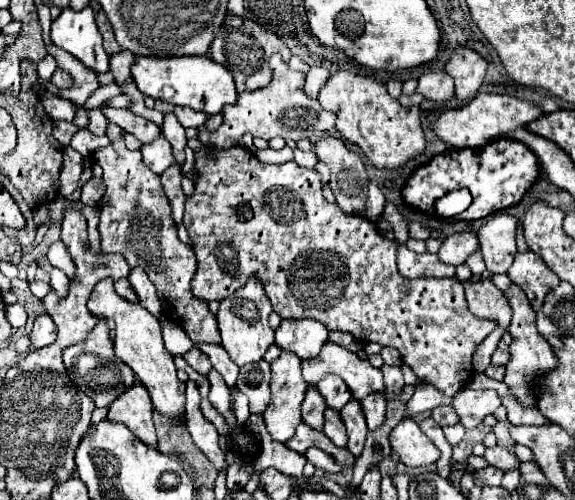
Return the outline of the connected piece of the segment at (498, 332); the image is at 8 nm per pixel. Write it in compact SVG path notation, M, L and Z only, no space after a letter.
M495 329L495 331L481 343L481 347L477 347L477 353L473 355L475 373L483 373L483 371L487 369L487 365L491 363L491 355L493 355L493 351L497 349L497 343L499 343L499 339L503 337L505 331L507 331L507 329Z

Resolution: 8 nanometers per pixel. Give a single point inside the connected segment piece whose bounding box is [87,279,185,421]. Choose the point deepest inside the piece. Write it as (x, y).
(138, 343)

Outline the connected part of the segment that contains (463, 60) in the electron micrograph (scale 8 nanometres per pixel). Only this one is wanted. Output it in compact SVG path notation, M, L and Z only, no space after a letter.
M457 47L451 53L445 71L455 79L455 97L467 101L479 93L487 71L487 61L467 47Z

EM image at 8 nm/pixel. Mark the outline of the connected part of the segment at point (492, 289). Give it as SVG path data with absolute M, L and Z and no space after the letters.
M491 279L465 281L463 285L465 285L469 311L473 315L495 319L499 327L509 327L513 315L509 309L509 301L505 301L505 293L497 289Z

